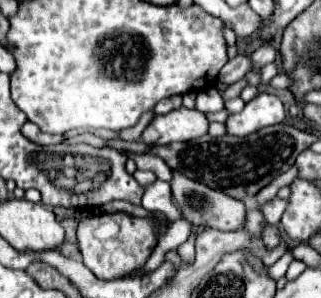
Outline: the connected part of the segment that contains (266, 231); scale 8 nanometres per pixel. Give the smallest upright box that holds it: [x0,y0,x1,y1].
[261,225,281,249]

